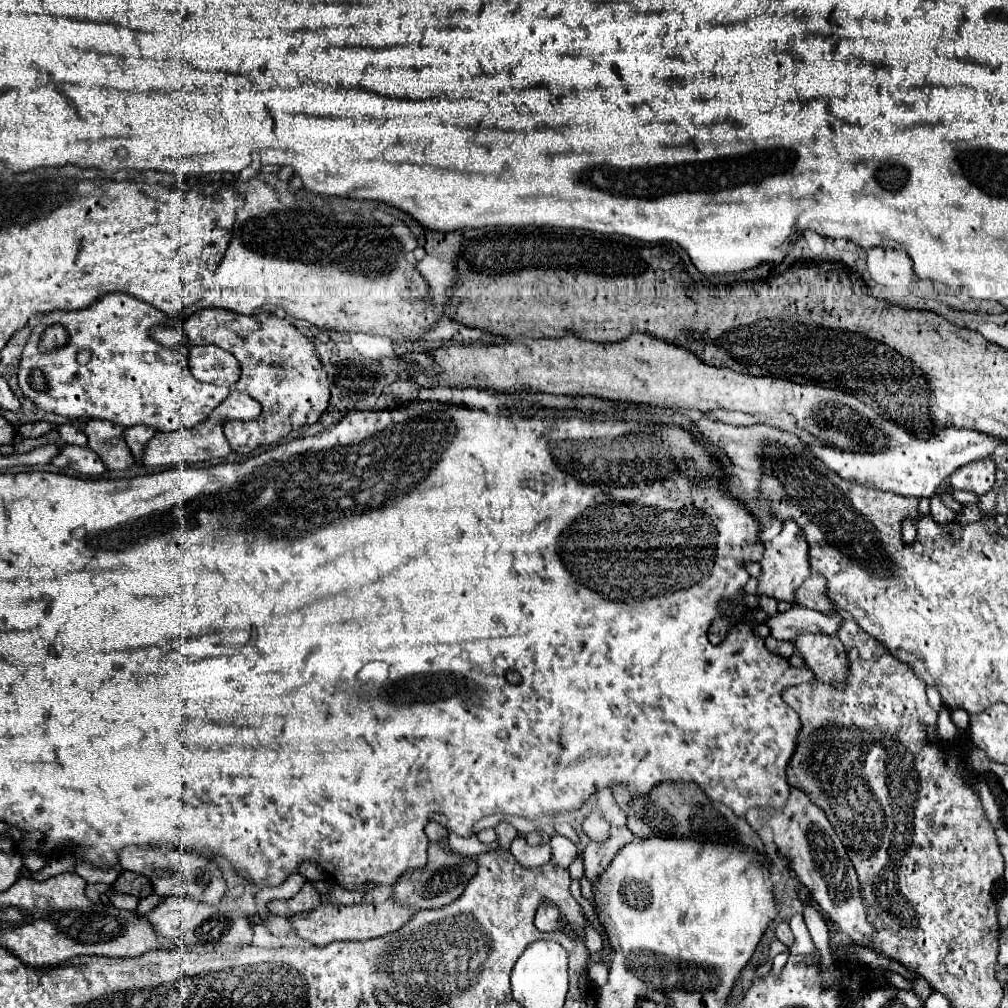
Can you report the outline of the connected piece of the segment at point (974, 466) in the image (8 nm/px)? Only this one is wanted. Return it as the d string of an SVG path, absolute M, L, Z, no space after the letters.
M981 459L967 463L959 467L951 477L951 487L953 489L963 489L969 493L975 493L977 497L985 495L991 491L995 485L995 463L991 459Z

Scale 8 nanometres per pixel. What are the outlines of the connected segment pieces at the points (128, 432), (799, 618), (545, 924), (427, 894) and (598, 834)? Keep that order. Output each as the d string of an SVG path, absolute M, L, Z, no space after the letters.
M135 425L125 429L125 441L127 441L127 447L131 449L135 465L143 465L143 451L153 435L155 435L155 429L145 425Z
M793 605L785 613L773 615L767 625L771 627L771 635L779 641L793 641L795 637L803 633L837 633L837 629L843 623L841 611L835 607L835 613L823 613L823 611L813 611L801 605Z
M555 905L549 907L539 907L535 915L535 927L539 931L555 931L559 929L559 911L555 911Z
M431 843L429 863L423 869L413 869L413 871L407 871L405 875L401 875L397 879L397 883L393 885L391 899L395 899L401 905L409 905L415 911L439 909L439 907L445 907L445 905L453 903L455 899L459 899L461 893L463 893L463 889L465 889L465 885L467 885L467 881L473 875L475 875L475 863L467 861L459 853L447 855L441 845Z
M597 809L583 821L583 831L593 839L593 841L603 841L609 835L609 823L601 817Z

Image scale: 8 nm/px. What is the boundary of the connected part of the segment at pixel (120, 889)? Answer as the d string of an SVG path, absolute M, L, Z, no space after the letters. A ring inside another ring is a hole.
M121 871L117 881L113 883L115 893L125 893L125 895L135 895L139 899L151 895L151 885L143 875L137 875L133 871Z

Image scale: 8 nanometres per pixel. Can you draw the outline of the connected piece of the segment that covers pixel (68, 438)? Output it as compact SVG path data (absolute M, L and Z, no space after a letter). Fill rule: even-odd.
M61 425L59 435L65 439L65 443L75 443L75 445L85 445L87 443L87 437L71 425Z

